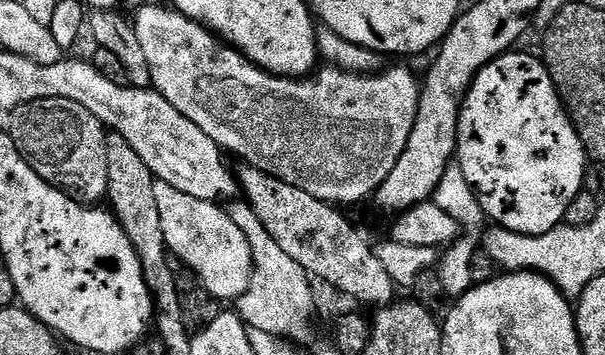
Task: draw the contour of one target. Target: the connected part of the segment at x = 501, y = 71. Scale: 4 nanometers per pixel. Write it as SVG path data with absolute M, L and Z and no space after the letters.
M511 50L505 52L504 55L498 56L488 66L484 66L480 70L480 74L476 74L474 85L468 90L468 94L462 103L462 113L460 114L460 126L458 127L458 150L456 153L456 167L464 170L464 178L468 178L468 182L472 186L472 190L477 194L480 206L486 211L487 217L497 227L507 228L513 232L520 234L528 234L529 236L539 236L548 230L559 227L566 219L566 211L572 202L572 198L576 198L576 194L583 191L586 180L586 164L588 165L588 157L586 155L586 147L582 145L582 139L578 136L574 124L570 120L570 114L566 107L562 105L562 100L558 97L558 88L554 84L554 79L550 77L550 71L546 68L545 63L537 55L529 56L526 52L518 52L519 50Z

